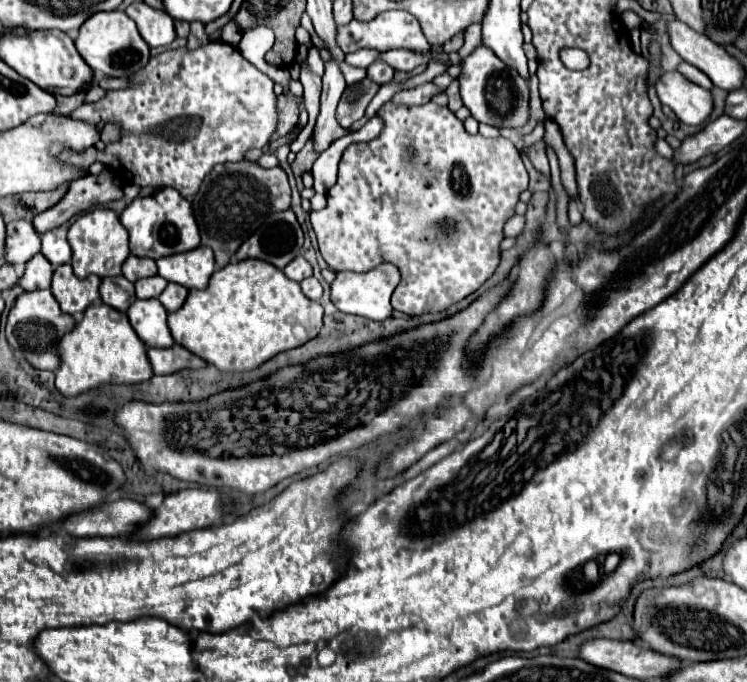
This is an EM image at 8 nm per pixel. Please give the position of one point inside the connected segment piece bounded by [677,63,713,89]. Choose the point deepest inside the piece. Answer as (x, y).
(692, 73)

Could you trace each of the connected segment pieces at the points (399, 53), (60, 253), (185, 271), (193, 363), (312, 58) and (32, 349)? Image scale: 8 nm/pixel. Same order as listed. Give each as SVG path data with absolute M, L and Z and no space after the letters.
M391 49L387 53L381 53L379 59L389 63L395 71L411 71L417 65L429 65L431 61L439 61L447 67L451 63L447 55L433 55L431 51L429 53L417 53L417 51L409 51L409 49Z
M62 225L41 237L41 253L53 263L53 267L71 263L71 247L67 243L68 228L64 229Z
M197 247L187 253L169 255L157 261L159 275L185 289L205 289L211 273L215 271L213 251L209 247Z
M173 345L169 349L151 347L147 349L147 355L153 365L155 375L171 375L181 369L201 369L207 365L203 359L199 359L197 355L193 355L181 345Z
M313 47L313 49L309 51L307 63L309 63L309 67L311 67L311 69L313 69L317 75L323 75L323 69L325 69L325 61L321 59L321 53L319 53L319 49L317 49L317 47Z
M33 291L23 293L17 297L15 305L9 311L7 317L7 341L13 349L21 349L25 359L37 367L37 369L49 369L57 371L61 365L59 359L59 341L65 333L69 333L75 327L75 319L59 309L59 303L53 299L51 291Z

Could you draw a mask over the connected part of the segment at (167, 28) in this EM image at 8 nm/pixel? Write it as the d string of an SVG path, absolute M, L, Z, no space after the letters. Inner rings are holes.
M131 3L125 13L137 23L137 29L149 47L165 47L175 39L173 19L167 13L159 13L147 3Z

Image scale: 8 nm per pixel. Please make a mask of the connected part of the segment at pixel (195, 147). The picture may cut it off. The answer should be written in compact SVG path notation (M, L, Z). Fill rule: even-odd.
M211 41L195 51L187 51L185 47L163 51L161 55L151 57L143 71L133 75L133 83L135 85L129 91L107 91L97 103L85 103L71 113L73 119L83 119L91 125L101 125L101 121L117 123L121 127L121 139L105 145L103 151L95 147L89 147L89 151L83 153L63 151L59 155L61 161L83 169L101 161L111 171L129 175L129 181L139 187L173 187L183 197L193 197L205 175L217 163L241 161L247 149L265 147L277 129L277 97L273 93L273 81L243 59L237 47L221 41Z

